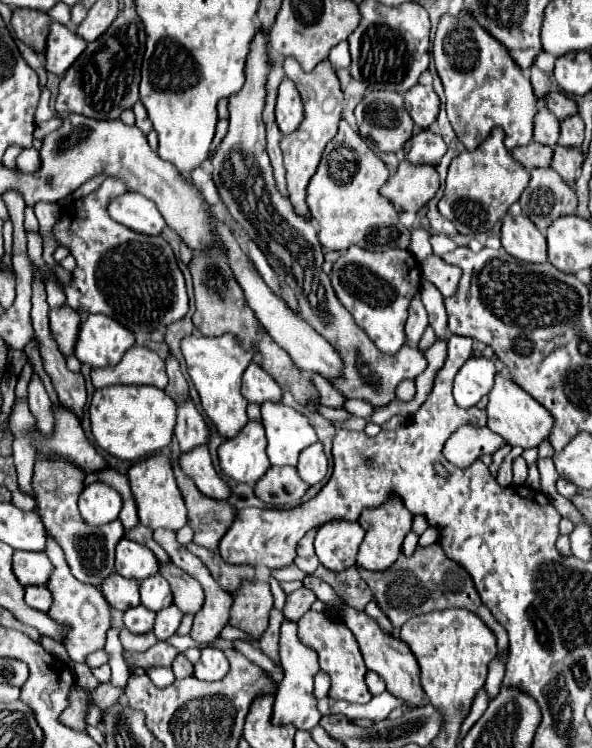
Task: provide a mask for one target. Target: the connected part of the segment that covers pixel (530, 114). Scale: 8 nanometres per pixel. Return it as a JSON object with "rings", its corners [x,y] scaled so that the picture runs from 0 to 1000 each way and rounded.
{"rings":[[[777,16],[770,24],[760,19],[747,21],[730,75],[753,123],[757,160],[787,201],[807,198],[838,168],[851,174],[858,201],[889,195],[899,187],[899,163],[909,144],[895,104],[868,88],[855,64],[807,35],[791,16]]]}

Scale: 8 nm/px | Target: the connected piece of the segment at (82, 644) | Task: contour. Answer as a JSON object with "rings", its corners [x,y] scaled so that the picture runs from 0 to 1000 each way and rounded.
{"rings":[[[78,717],[78,735],[74,738],[84,746],[84,751],[91,754],[91,765],[81,775],[81,786],[91,797],[91,807],[88,807],[81,821],[95,832],[118,837],[118,845],[111,848],[108,864],[125,885],[142,885],[142,880],[152,872],[169,869],[179,861],[179,845],[186,840],[186,810],[159,783],[145,783],[118,767],[118,757],[111,757],[111,746],[105,741],[105,733],[98,727],[91,727],[91,722],[84,717]]]}

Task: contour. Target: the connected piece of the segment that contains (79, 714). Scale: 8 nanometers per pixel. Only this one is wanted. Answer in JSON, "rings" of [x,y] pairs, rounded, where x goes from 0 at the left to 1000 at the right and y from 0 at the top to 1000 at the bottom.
{"rings":[[[123,917],[118,922],[115,933],[115,947],[111,952],[101,955],[101,965],[122,976],[145,976],[145,949],[147,940],[144,928],[145,924],[132,917]]]}

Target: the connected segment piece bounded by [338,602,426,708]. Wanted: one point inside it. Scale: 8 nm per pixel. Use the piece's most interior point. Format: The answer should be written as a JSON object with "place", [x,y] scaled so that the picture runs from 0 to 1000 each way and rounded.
{"place":[649,873]}

